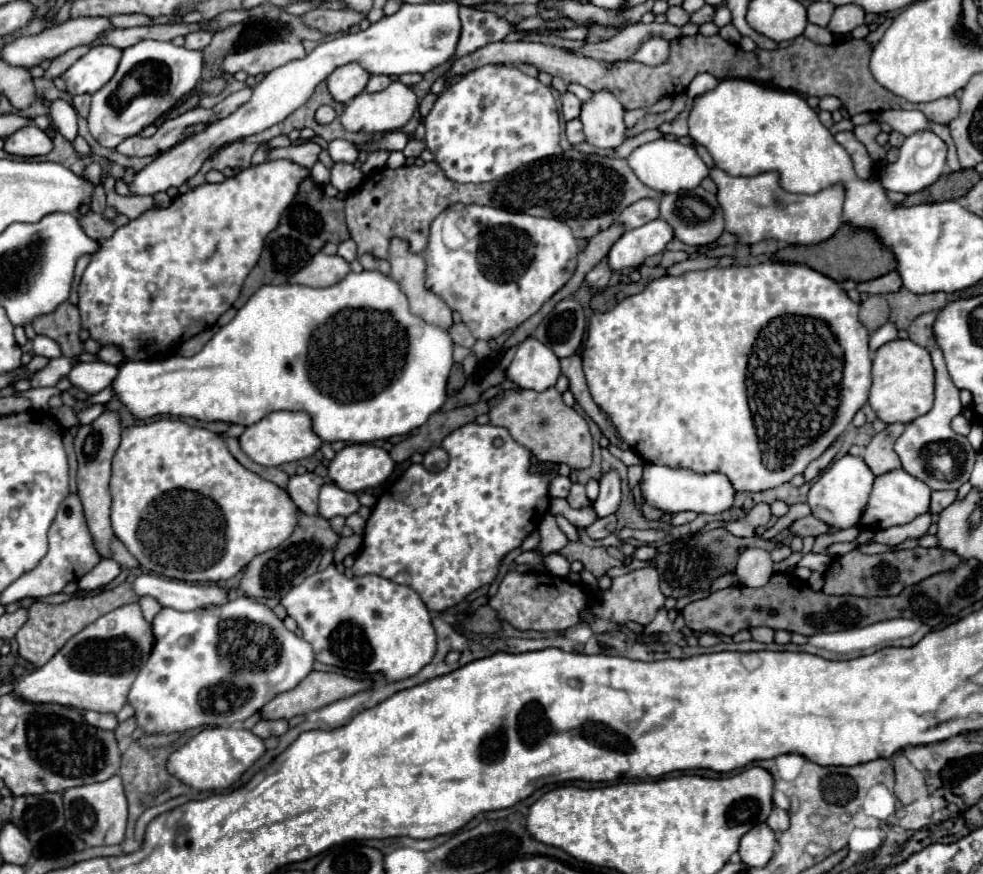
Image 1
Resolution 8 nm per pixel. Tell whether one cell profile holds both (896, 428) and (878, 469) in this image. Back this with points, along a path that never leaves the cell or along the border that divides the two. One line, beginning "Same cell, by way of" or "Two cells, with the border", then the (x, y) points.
Same cell, by way of (887, 454)

